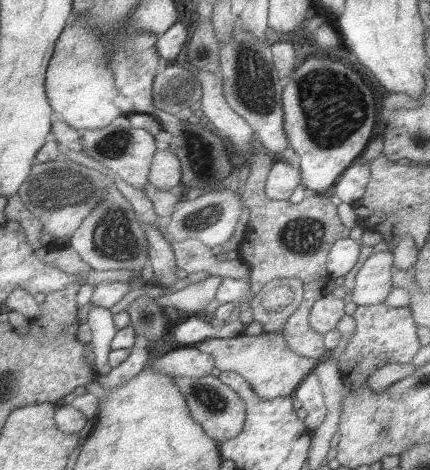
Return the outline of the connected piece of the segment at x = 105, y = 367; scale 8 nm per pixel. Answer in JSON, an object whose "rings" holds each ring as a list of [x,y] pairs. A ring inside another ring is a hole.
{"rings":[[[92,307],[88,311],[86,317],[86,325],[90,327],[90,351],[92,351],[92,369],[98,375],[108,375],[112,371],[112,367],[108,365],[108,353],[110,343],[114,339],[114,335],[118,333],[114,327],[114,315],[106,309],[100,307]]]}

